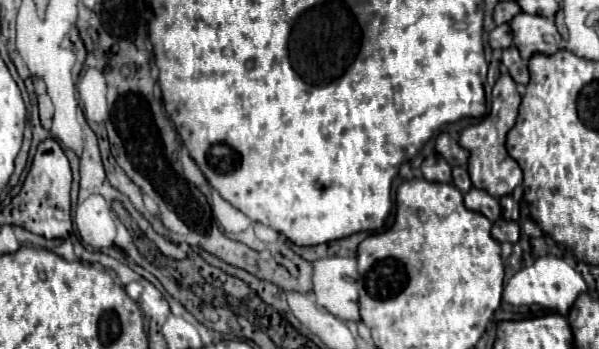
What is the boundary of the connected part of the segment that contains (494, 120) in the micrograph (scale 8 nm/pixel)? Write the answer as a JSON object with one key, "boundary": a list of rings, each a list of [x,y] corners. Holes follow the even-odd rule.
{"boundary":[[[503,74],[493,87],[489,113],[480,122],[467,126],[459,138],[459,144],[471,152],[469,174],[471,174],[473,186],[487,190],[495,198],[511,194],[513,188],[521,184],[523,180],[521,166],[507,154],[507,148],[505,148],[505,136],[515,124],[519,104],[521,104],[521,96],[517,92],[513,78],[509,74]],[[475,126],[477,126],[477,134],[475,134]]]}

